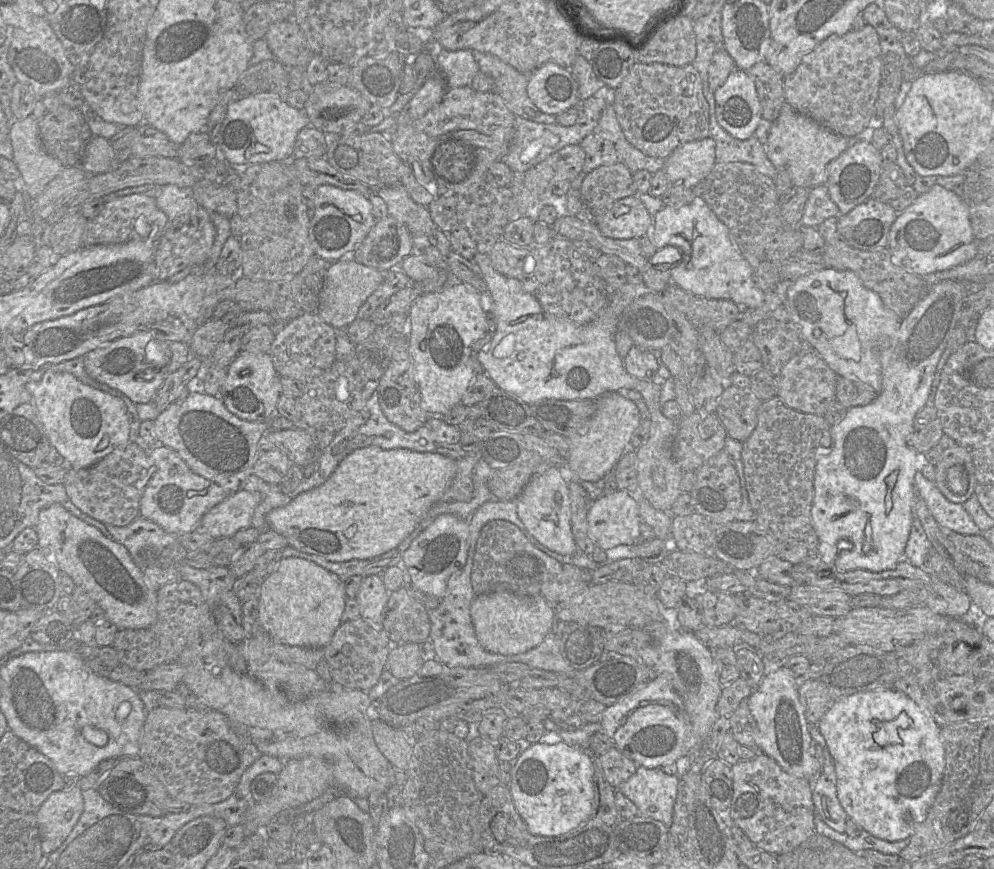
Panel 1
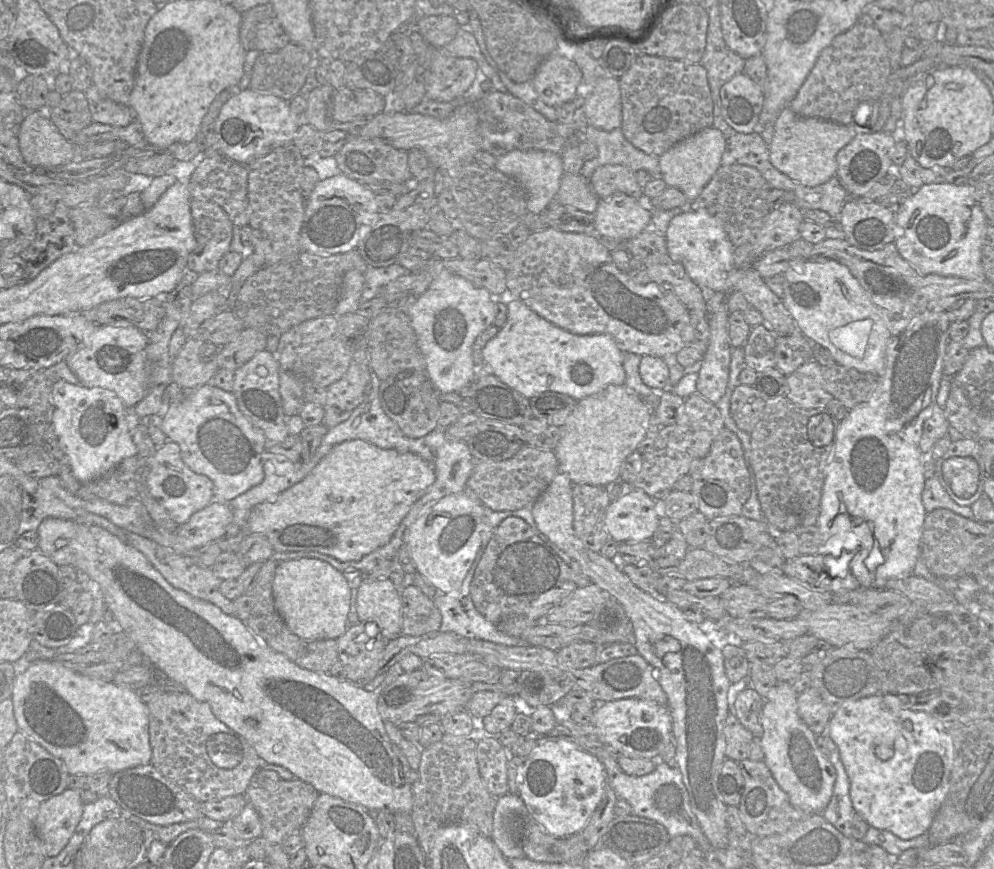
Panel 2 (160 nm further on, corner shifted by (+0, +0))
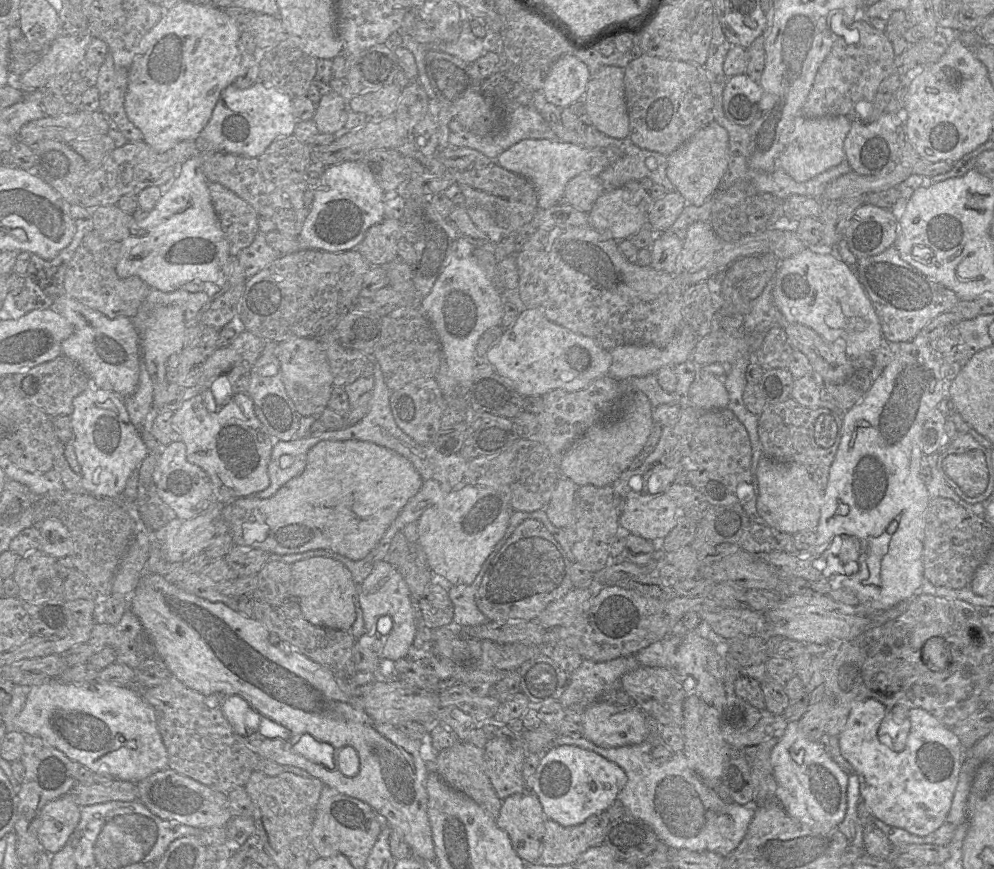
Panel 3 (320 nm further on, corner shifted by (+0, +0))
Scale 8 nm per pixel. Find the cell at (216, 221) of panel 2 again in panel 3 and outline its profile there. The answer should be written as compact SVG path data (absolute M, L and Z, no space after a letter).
M208 183L213 208L228 245L230 256L250 246L260 232L254 209L219 183Z

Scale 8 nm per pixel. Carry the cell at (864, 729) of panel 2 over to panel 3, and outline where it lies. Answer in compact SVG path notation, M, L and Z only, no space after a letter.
M867 698L851 709L838 738L841 755L858 777L860 800L875 818L917 836L926 836L945 822L965 760L965 748L951 728L922 708L885 705L876 698Z

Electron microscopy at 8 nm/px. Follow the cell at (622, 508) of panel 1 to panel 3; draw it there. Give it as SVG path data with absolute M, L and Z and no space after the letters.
M630 493L618 521L622 529L658 544L675 527L680 513L665 493Z

